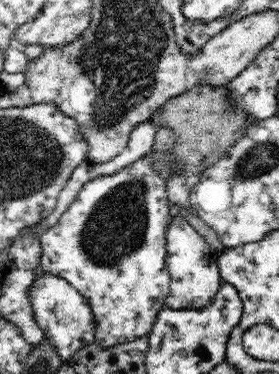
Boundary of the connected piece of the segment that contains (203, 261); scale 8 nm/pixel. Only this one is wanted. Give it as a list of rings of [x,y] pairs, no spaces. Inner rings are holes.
[[[180,215],[170,219],[166,232],[166,268],[170,275],[169,294],[165,305],[169,308],[203,308],[212,301],[222,283],[217,255],[208,249],[205,238],[195,232]]]

